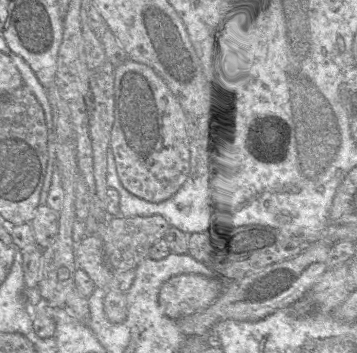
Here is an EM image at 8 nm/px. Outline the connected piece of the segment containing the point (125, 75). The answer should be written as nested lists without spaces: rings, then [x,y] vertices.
[[[131,59],[114,70],[114,122],[109,146],[124,188],[149,202],[158,203],[173,196],[190,171],[185,111],[152,68]]]

